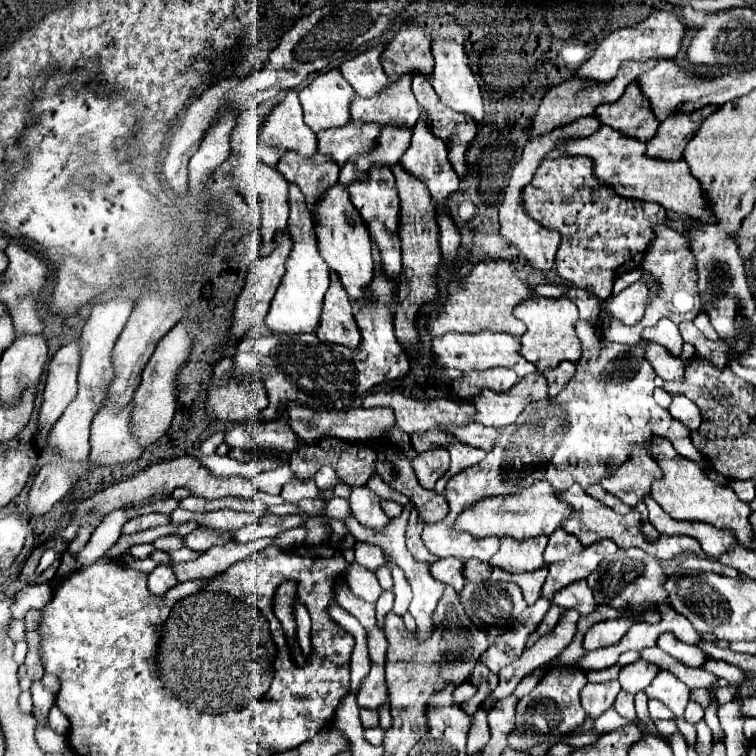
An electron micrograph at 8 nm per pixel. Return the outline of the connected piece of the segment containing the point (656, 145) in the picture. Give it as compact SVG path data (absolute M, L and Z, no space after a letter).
M673 114L661 122L655 138L647 142L647 154L661 160L679 160L697 130L689 130L689 114Z

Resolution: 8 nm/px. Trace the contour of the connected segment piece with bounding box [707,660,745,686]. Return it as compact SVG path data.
M713 660L707 664L707 670L715 672L719 678L725 678L727 682L733 682L735 686L741 686L745 682L745 676L739 668L735 668L733 664L727 664L727 662L721 662L721 660Z

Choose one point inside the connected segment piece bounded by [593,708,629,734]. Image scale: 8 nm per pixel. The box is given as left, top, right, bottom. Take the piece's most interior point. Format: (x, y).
(610, 721)

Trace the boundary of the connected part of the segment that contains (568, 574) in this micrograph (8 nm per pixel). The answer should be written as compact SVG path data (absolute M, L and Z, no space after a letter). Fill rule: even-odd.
M601 540L601 542L595 542L595 544L587 546L575 558L567 558L565 562L551 564L549 566L549 576L547 576L547 580L543 584L543 590L541 590L541 598L551 602L553 596L557 594L557 590L563 590L569 584L587 578L607 554L615 554L617 550L619 548L617 548L615 542Z

